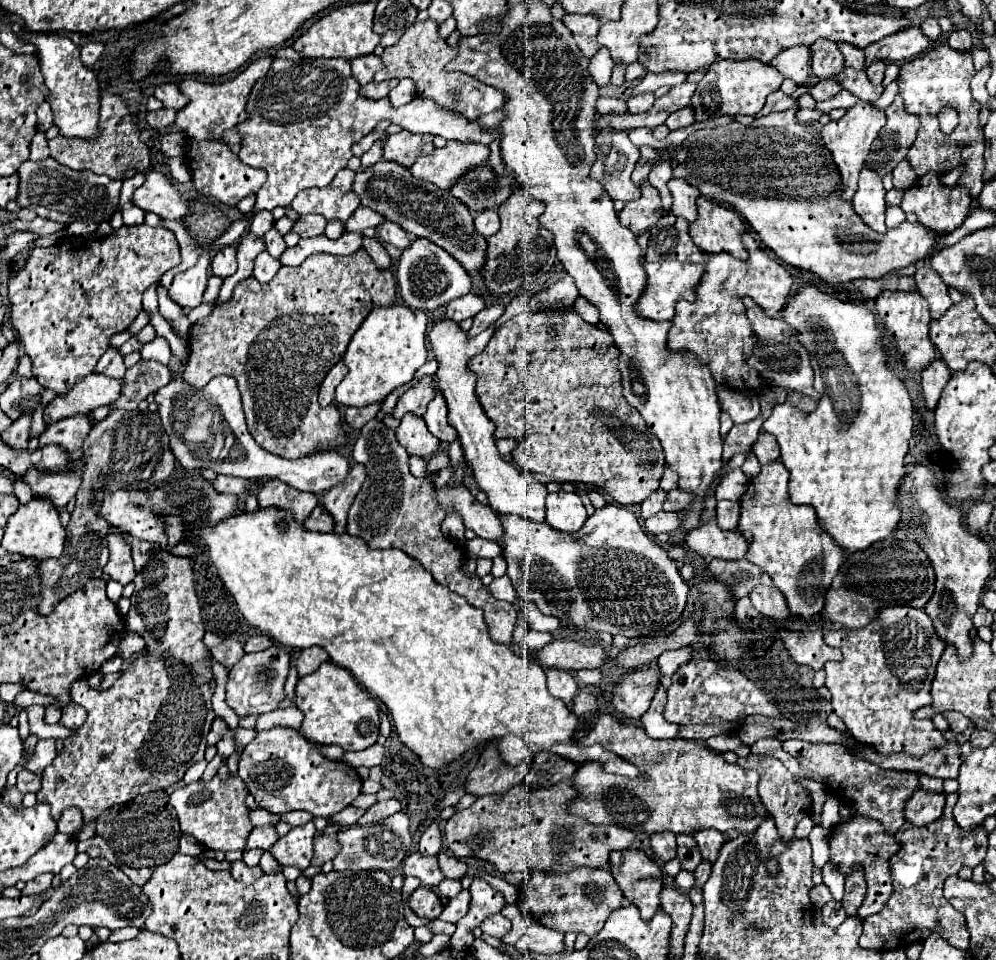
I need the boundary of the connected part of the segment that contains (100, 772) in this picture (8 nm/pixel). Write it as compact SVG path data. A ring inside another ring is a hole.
M121 534L133 548L133 562L137 576L133 580L135 592L131 596L131 610L127 614L127 628L143 636L145 654L131 660L129 668L117 678L109 690L93 690L87 678L79 678L71 686L71 700L81 704L89 716L85 724L65 740L63 750L53 764L43 772L43 788L37 792L39 802L51 804L51 816L61 818L69 806L81 808L83 823L97 820L99 814L115 804L125 804L131 798L147 792L167 790L175 786L185 772L205 756L207 734L215 720L211 696L215 692L215 676L211 670L211 652L203 644L201 606L193 588L191 560L173 556L151 542L135 540Z

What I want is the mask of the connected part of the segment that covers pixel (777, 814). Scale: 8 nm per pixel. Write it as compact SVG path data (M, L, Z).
M749 754L747 758L739 758L737 764L743 766L743 768L757 770L761 774L761 780L759 780L759 796L761 796L761 802L765 804L765 808L773 816L773 820L777 824L777 830L783 836L783 840L789 842L791 836L793 836L795 824L799 820L803 820L805 816L811 814L811 794L809 794L809 790L803 788L793 778L793 774L777 758L773 758L773 756L755 756L755 754Z

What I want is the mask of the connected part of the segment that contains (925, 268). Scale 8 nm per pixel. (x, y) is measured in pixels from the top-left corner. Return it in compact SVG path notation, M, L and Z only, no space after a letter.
M923 262L915 272L915 282L919 286L919 294L929 302L931 320L939 320L951 306L951 298L945 282L931 270L929 262Z

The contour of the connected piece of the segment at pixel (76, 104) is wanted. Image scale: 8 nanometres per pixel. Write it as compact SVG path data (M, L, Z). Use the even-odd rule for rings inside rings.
M27 32L23 34L31 44L37 46L41 72L45 76L45 84L49 88L47 102L53 108L55 114L55 126L59 128L59 134L65 138L85 138L93 140L101 134L99 130L99 84L95 74L79 60L79 46L75 46L67 36L63 34L35 34Z

